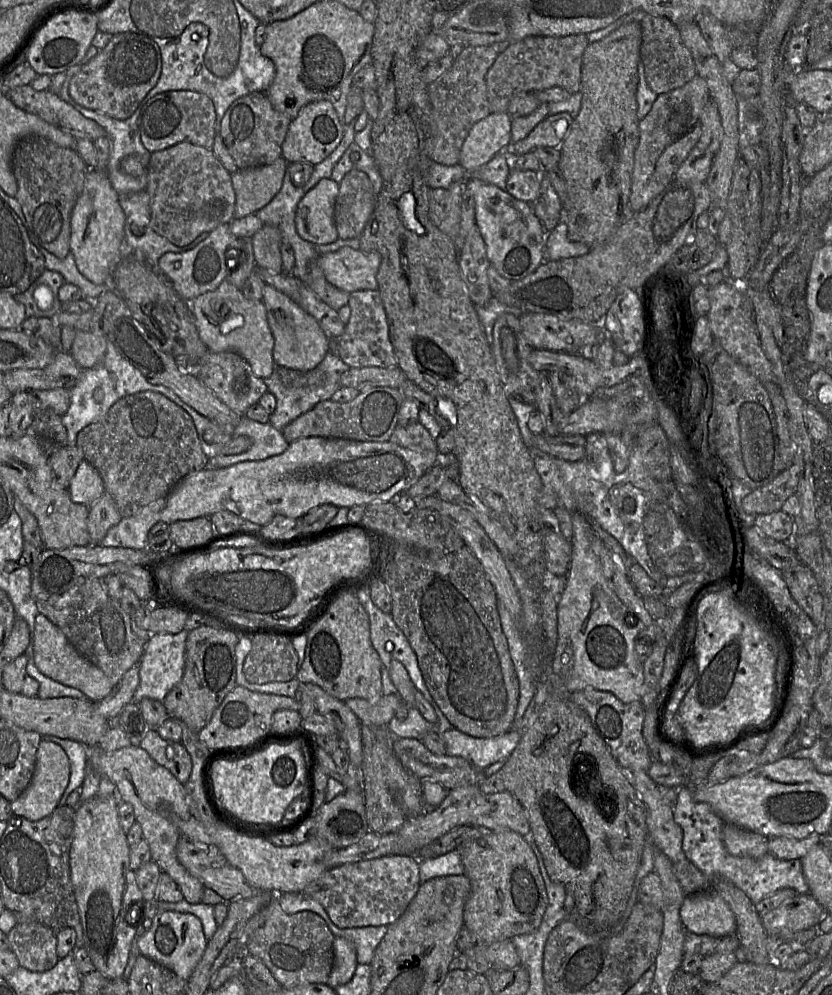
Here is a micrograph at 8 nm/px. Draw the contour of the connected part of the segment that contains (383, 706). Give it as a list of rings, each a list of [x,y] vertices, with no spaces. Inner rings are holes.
[[[396,693],[394,695],[382,695],[377,701],[349,698],[344,703],[362,724],[387,726],[395,716],[402,701],[399,693]]]

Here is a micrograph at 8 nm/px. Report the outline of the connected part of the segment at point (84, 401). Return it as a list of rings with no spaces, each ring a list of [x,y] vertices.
[[[107,341],[107,349],[102,362],[90,369],[85,369],[79,375],[76,384],[69,391],[70,406],[67,412],[61,416],[62,424],[67,431],[67,445],[76,446],[76,438],[78,433],[89,424],[97,422],[103,418],[111,406],[120,398],[144,391],[158,392],[183,408],[193,419],[201,447],[209,445],[208,441],[205,440],[204,432],[212,421],[186,404],[170,388],[163,385],[154,385],[149,383],[141,371],[124,359],[118,353],[115,346],[109,341]]]

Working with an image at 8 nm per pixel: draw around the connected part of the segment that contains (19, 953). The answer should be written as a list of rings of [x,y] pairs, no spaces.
[[[36,921],[18,922],[7,934],[19,965],[32,972],[45,972],[58,962],[56,931]]]

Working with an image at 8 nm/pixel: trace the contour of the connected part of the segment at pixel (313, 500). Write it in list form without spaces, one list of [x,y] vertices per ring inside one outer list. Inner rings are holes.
[[[307,437],[298,439],[281,454],[264,460],[238,462],[225,468],[204,468],[186,475],[166,497],[160,520],[168,525],[178,520],[210,517],[219,511],[229,511],[260,526],[276,515],[301,518],[310,509],[322,504],[338,508],[373,502],[389,502],[396,494],[404,494],[422,475],[439,462],[438,451],[413,450],[390,441],[372,442],[352,439]]]

